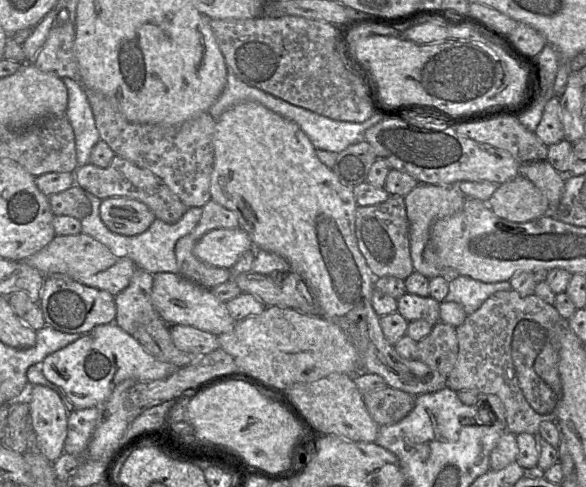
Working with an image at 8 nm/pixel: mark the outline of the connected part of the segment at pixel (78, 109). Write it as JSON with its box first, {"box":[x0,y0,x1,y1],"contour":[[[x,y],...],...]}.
{"box":[62,77,101,167],"contour":[[[67,77],[62,80],[68,91],[65,115],[73,128],[77,165],[80,167],[90,163],[92,148],[101,139],[84,86]]]}

